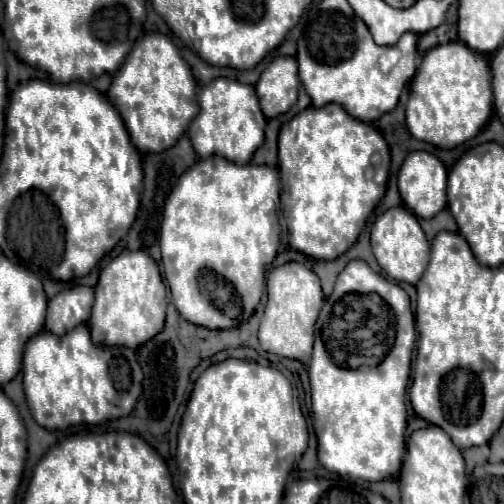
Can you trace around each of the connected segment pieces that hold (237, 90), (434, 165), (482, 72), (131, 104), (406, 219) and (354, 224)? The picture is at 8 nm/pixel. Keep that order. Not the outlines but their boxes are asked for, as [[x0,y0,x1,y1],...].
[[188,78,267,164],[398,150,446,218],[406,42,493,148],[108,34,198,152],[372,206,430,284],[278,104,390,260]]

